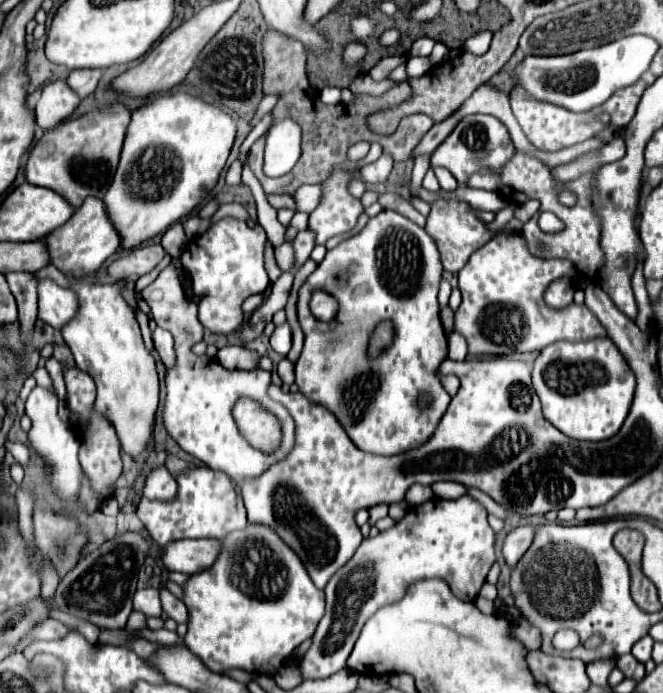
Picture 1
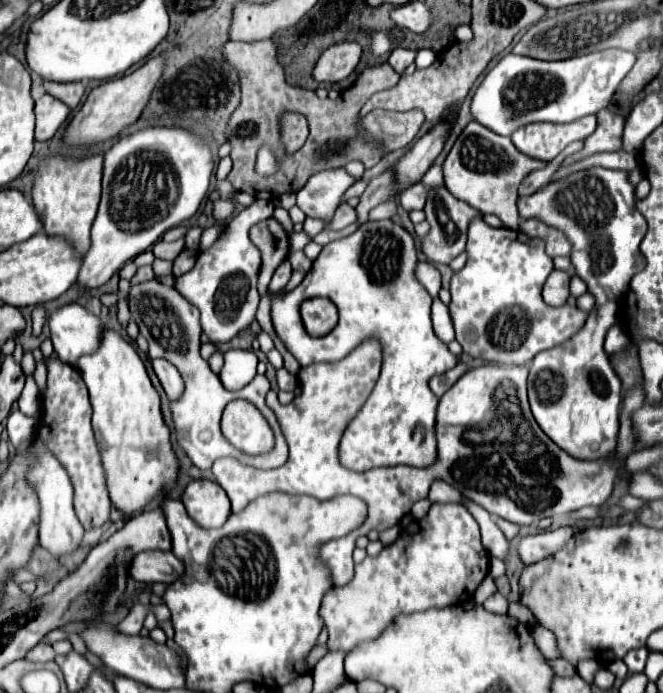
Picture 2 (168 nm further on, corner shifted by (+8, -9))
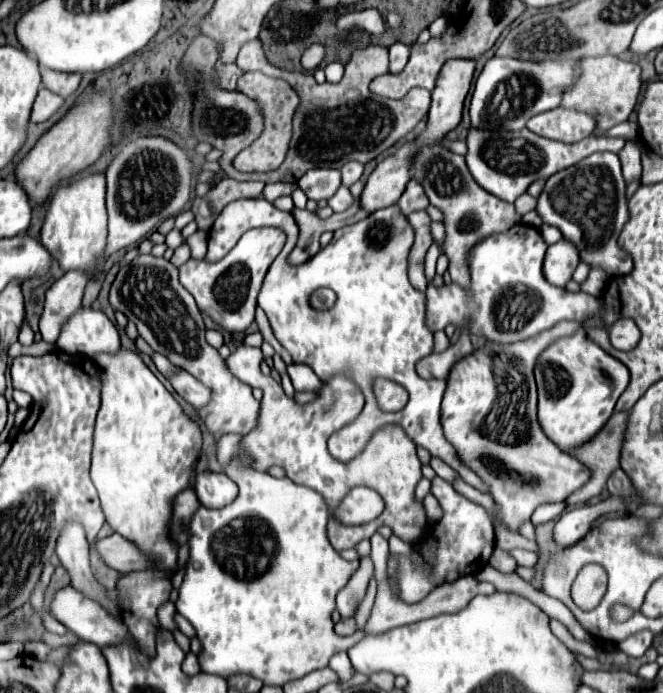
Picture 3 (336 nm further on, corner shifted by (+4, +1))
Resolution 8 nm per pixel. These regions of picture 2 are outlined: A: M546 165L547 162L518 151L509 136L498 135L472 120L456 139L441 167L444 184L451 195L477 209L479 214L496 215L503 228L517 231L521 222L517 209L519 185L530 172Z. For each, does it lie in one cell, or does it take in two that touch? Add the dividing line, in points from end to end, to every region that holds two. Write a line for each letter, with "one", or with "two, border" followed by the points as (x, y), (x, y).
A: one

